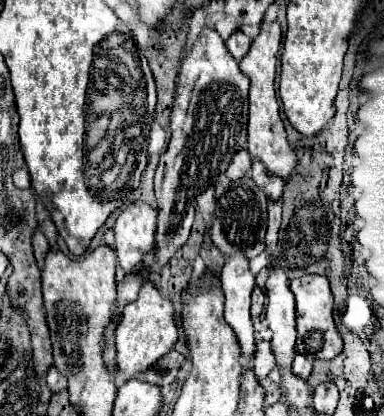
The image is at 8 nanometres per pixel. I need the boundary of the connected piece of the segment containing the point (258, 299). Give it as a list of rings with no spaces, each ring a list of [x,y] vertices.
[[[256,287],[252,293],[252,317],[260,317],[262,311],[264,311],[264,293],[260,287]]]

